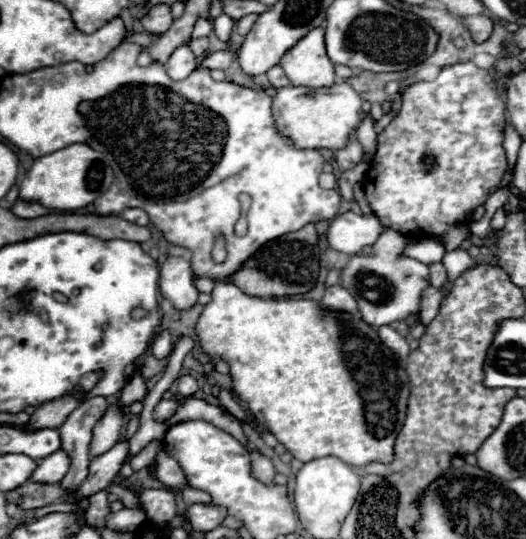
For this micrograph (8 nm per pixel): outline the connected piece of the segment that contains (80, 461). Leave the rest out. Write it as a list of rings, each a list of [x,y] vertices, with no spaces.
[[[92,397],[88,401],[82,401],[70,413],[66,423],[58,429],[62,439],[62,449],[68,453],[72,461],[66,477],[62,479],[62,487],[66,487],[68,493],[76,491],[78,485],[88,477],[88,465],[90,465],[88,445],[92,439],[92,429],[106,411],[108,411],[106,397]]]

